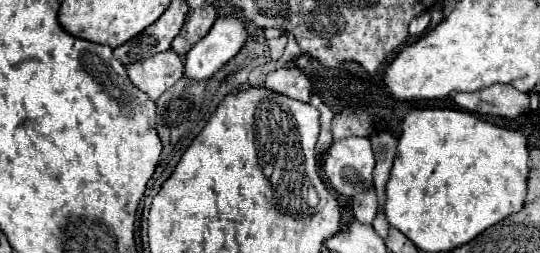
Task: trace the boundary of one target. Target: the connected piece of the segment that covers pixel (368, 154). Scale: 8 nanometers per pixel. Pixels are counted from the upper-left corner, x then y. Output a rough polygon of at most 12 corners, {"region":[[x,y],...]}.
{"region":[[349,137],[331,143],[325,173],[347,197],[373,187],[371,141]]}

